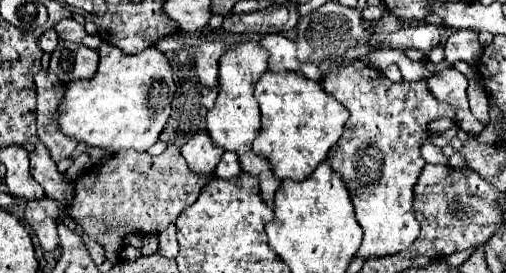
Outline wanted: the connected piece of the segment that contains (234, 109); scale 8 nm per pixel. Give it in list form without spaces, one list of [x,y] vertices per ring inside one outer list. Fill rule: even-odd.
[[[241,42],[231,50],[227,50],[227,54],[219,62],[219,96],[215,108],[207,114],[207,132],[217,146],[223,146],[225,150],[231,150],[239,156],[241,168],[245,172],[255,174],[259,178],[263,200],[269,202],[271,206],[271,198],[279,188],[281,180],[273,176],[271,164],[251,150],[251,142],[259,132],[259,106],[253,96],[253,88],[261,78],[263,70],[267,70],[267,62],[269,62],[267,50],[263,50],[259,42]]]

